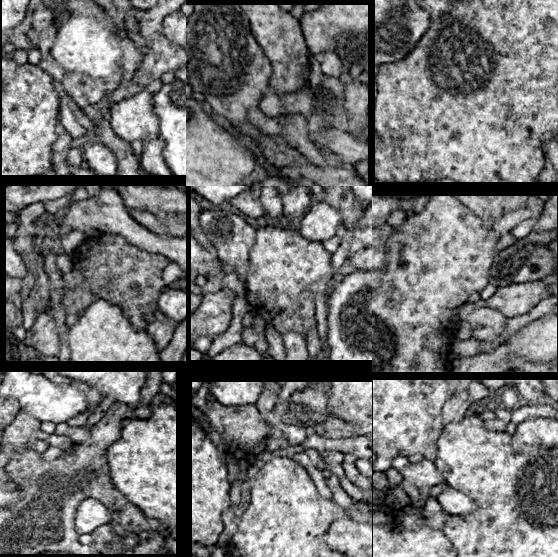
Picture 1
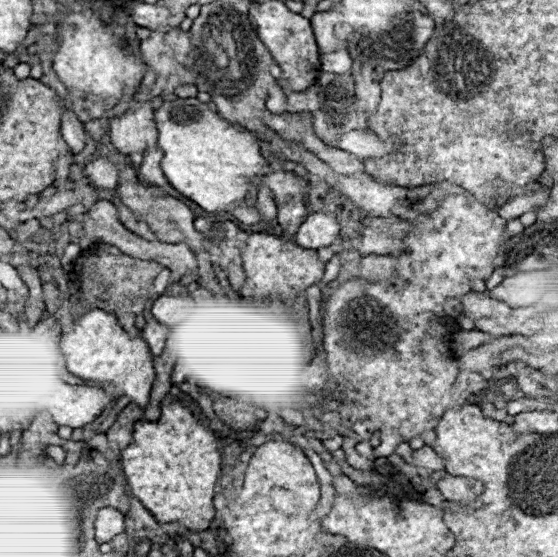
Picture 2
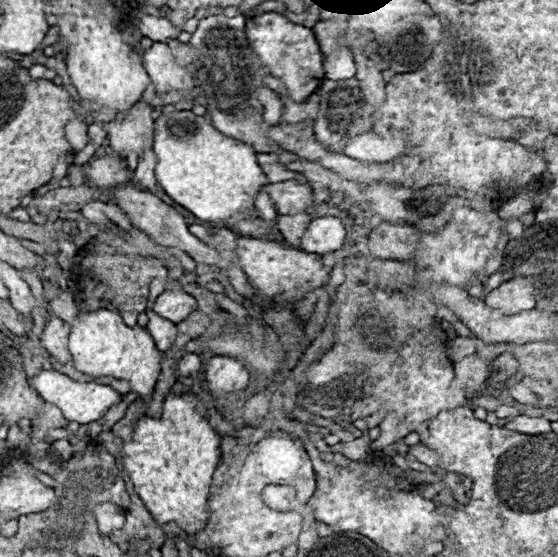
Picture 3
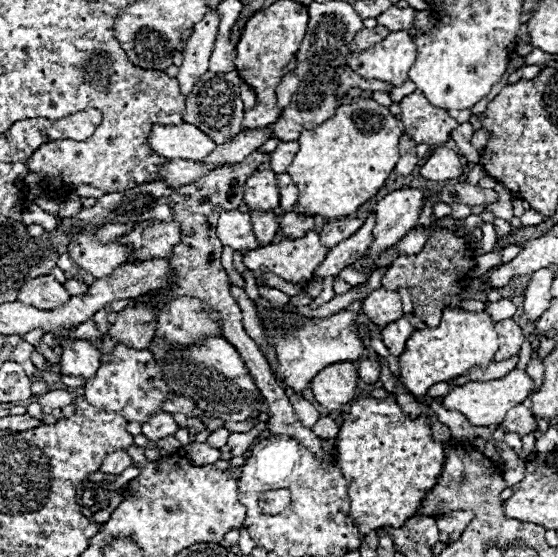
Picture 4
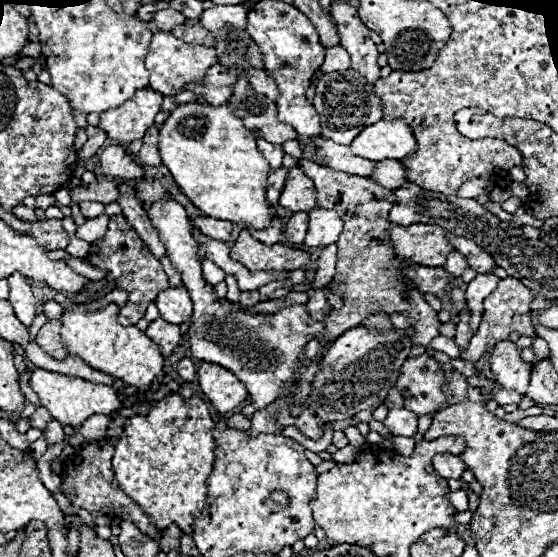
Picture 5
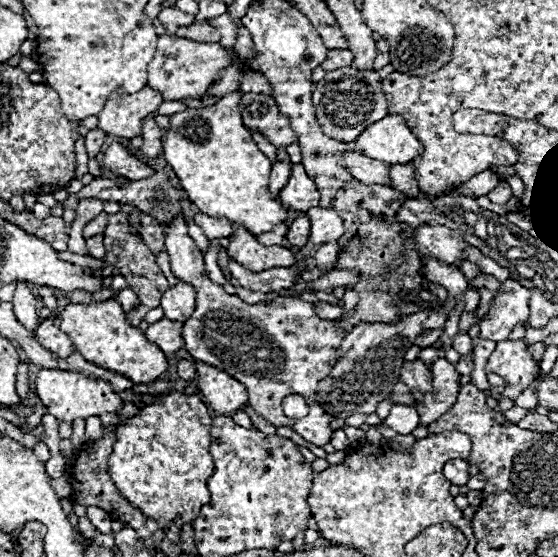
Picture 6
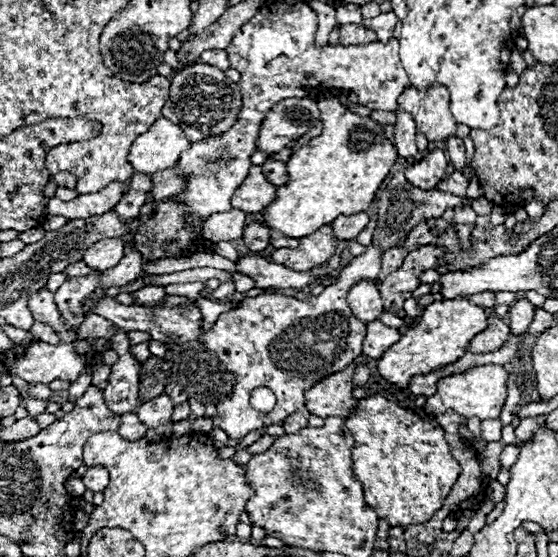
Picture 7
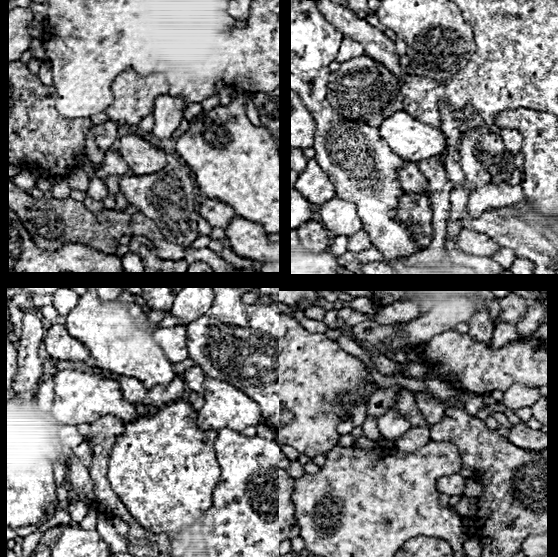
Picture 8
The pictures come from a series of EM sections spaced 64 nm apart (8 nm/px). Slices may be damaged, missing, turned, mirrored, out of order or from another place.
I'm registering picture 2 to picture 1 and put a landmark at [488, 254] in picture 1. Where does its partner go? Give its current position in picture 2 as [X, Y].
[494, 242]

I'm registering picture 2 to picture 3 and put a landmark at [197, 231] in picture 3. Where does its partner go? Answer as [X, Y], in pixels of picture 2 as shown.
[202, 226]

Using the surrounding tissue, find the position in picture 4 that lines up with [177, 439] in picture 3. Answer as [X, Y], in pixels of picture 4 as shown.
[380, 441]

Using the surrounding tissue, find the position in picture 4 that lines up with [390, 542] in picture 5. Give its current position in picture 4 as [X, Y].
[167, 542]

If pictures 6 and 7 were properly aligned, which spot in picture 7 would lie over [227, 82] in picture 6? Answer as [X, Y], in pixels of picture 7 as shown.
[334, 87]

